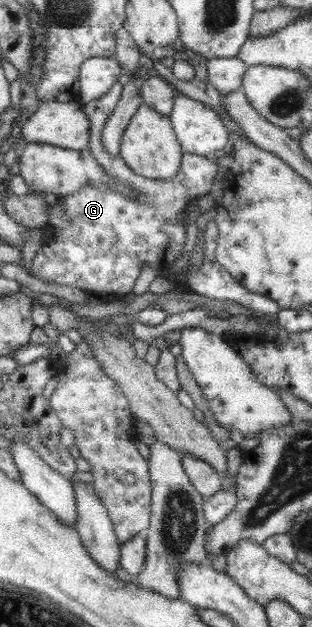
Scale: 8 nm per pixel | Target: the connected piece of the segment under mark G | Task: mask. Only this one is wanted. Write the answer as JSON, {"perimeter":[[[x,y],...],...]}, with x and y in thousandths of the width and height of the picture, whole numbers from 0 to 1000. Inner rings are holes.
{"perimeter":[[[365,132],[365,139],[321,158],[272,164],[272,175],[292,196],[292,226],[285,238],[308,257],[385,292],[420,295],[439,305],[439,319],[401,316],[375,309],[359,300],[301,300],[276,297],[240,309],[189,314],[173,324],[160,324],[157,351],[138,378],[138,392],[119,400],[103,416],[99,440],[154,453],[176,451],[192,456],[224,456],[250,459],[285,470],[321,478],[362,478],[372,472],[404,470],[423,466],[429,450],[449,434],[455,421],[487,424],[500,440],[538,447],[558,455],[561,461],[596,459],[609,467],[670,474],[673,477],[712,477],[712,480],[744,480],[763,483],[792,494],[833,499],[869,499],[881,502],[897,493],[875,477],[859,477],[846,470],[801,467],[779,461],[699,423],[689,415],[654,416],[641,419],[635,432],[609,435],[609,429],[590,427],[590,432],[561,432],[551,426],[558,416],[583,404],[590,381],[596,381],[593,362],[571,351],[567,343],[580,343],[599,325],[631,313],[667,309],[679,285],[692,279],[696,258],[660,252],[651,247],[622,247],[587,242],[567,276],[538,285],[474,285],[468,281],[433,278],[385,249],[362,249],[330,226],[330,206],[343,190],[362,182],[365,169],[375,167],[378,156],[388,155],[385,132]]]}

